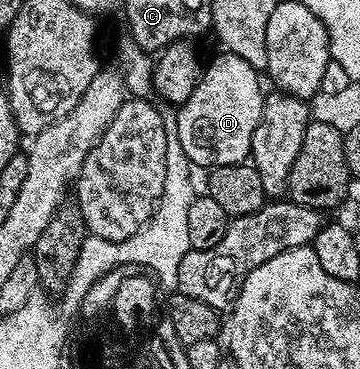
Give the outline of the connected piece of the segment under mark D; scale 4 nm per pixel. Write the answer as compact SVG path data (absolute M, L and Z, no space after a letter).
M227 52L203 67L194 92L176 110L178 140L182 140L182 152L186 152L193 167L239 166L252 153L254 128L262 120L262 104L266 93L260 87L261 75L246 64L242 56Z

